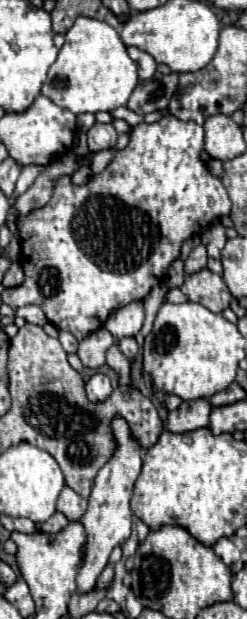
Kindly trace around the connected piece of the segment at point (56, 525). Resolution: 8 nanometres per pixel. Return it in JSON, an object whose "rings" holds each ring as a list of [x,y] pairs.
{"rings":[[[55,513],[49,521],[39,523],[37,527],[39,527],[41,531],[45,531],[45,533],[59,533],[59,531],[63,531],[67,525],[69,525],[69,519],[67,519],[63,513]]]}

